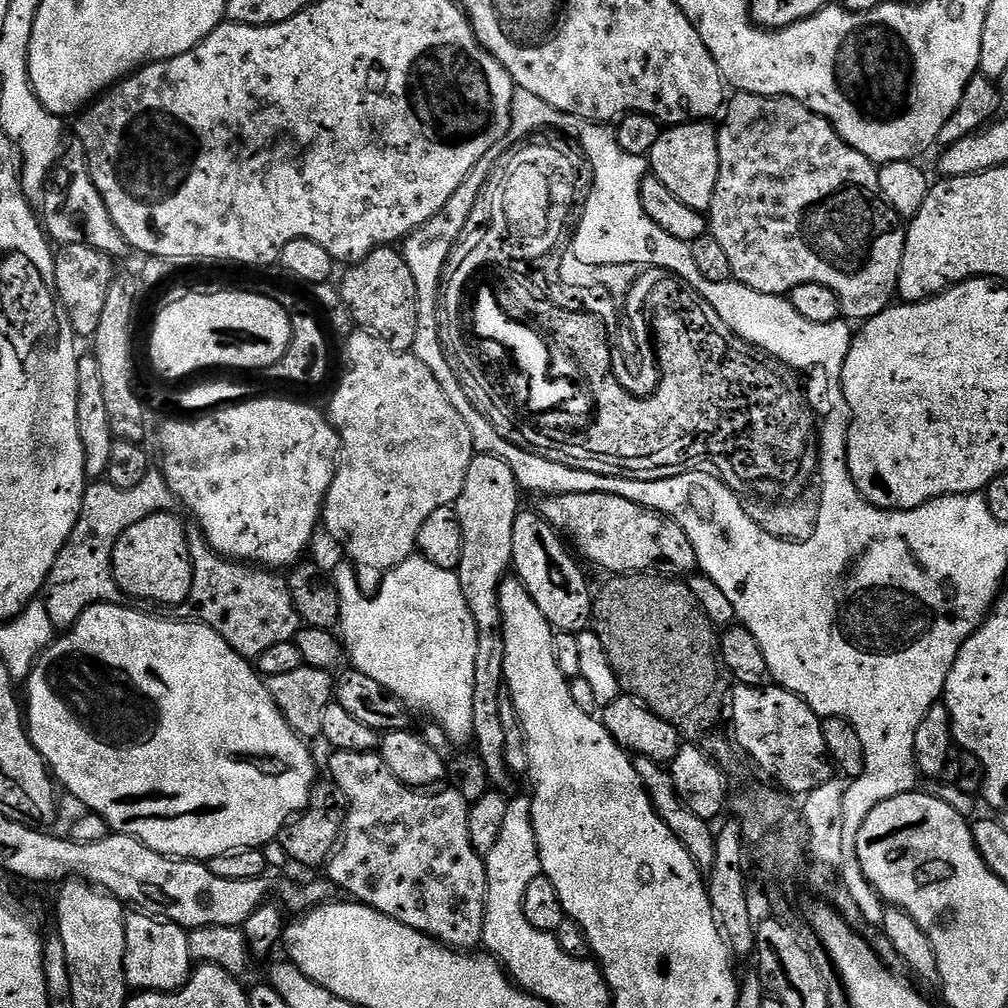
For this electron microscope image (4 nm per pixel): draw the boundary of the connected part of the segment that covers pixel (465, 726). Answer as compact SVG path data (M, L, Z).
M414 554L394 570L384 575L380 589L371 596L358 586L356 569L347 562L341 562L330 572L336 583L340 599L339 635L347 659L352 660L351 667L357 672L382 682L413 713L421 712L429 716L456 746L468 746L472 739L472 715L474 714L474 654L478 654L478 630L474 618L470 618L470 606L462 594L460 578L456 572L442 570L434 562Z

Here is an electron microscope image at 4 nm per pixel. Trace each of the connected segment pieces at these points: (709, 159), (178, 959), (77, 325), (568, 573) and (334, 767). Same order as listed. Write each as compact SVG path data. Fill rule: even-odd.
M708 122L677 124L661 131L650 157L651 175L657 176L662 186L666 186L666 190L678 198L678 202L686 202L686 206L702 213L707 213L714 198L714 186L718 182L716 134L717 129Z
M132 910L124 917L126 930L126 958L124 973L128 987L142 992L176 992L188 983L194 971L194 961L188 949L188 935L185 929L171 920L148 913Z
M77 244L63 245L55 253L56 257L56 293L60 296L60 304L72 323L72 330L77 337L95 337L98 322L102 318L102 309L106 306L106 294L110 294L110 286L118 275L113 257L105 252L94 250L90 246Z
M522 510L514 518L512 568L515 579L524 583L530 598L534 598L538 610L546 614L556 632L579 634L590 624L594 592L593 589L588 589L588 580L584 577L583 570L576 565L575 559L577 557L570 551L561 533L539 511Z
M333 751L331 755L328 768L337 786L348 795L348 804L339 845L326 865L327 879L339 891L341 888L349 892L353 901L387 916L395 916L398 922L433 936L441 944L457 950L479 949L484 938L488 883L484 857L476 853L470 842L470 801L451 786L425 790L398 782L398 778L390 774L390 766L382 762L379 751Z

